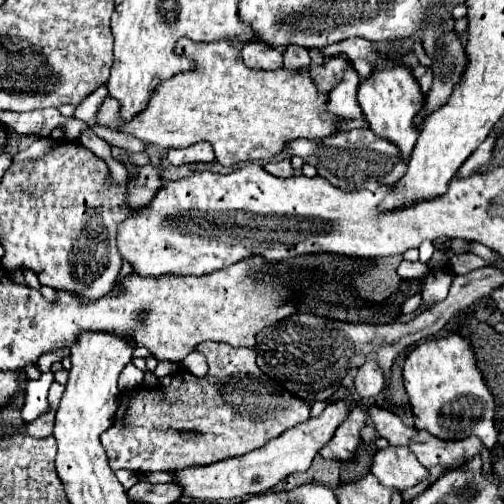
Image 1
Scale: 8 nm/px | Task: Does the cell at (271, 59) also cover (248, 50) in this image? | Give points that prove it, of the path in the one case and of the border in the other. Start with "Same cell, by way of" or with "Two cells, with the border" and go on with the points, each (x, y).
Same cell, by way of (259, 56)

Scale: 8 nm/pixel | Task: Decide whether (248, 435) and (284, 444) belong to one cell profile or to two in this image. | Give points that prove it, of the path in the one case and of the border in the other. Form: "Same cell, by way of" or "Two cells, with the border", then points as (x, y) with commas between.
Two cells, with the border (244, 454), (249, 454), (252, 450), (262, 448), (270, 440), (278, 438), (280, 434), (284, 434), (286, 430), (291, 430), (294, 427)

